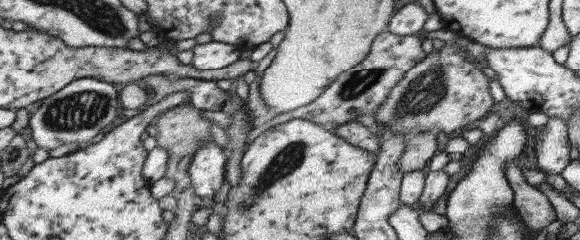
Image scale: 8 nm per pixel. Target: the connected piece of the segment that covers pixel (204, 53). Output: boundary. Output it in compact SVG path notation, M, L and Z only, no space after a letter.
M213 40L192 48L191 65L198 70L220 70L234 64L241 53L236 46Z

